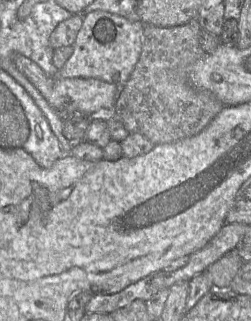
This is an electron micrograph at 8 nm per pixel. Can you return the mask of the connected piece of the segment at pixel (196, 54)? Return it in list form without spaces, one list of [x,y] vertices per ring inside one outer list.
[[[197,19],[174,27],[145,25],[140,58],[115,103],[115,115],[129,133],[140,133],[155,145],[176,142],[199,134],[225,107],[212,93],[190,82],[194,66],[206,55],[200,45],[201,30]]]

